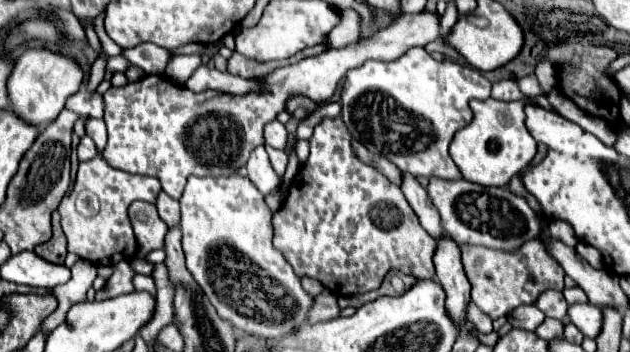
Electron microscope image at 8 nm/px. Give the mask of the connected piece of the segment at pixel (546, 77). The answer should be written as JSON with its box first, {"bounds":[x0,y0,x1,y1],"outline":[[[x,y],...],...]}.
{"bounds":[535,61,557,95],"outline":[[[539,61],[537,69],[535,69],[535,77],[539,79],[539,85],[543,89],[543,93],[547,95],[553,87],[557,87],[557,71],[553,71],[553,67],[549,67],[549,63]]]}

